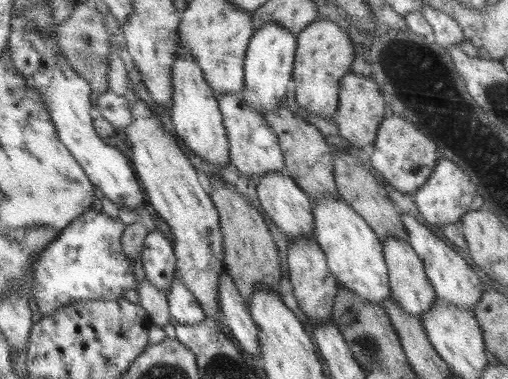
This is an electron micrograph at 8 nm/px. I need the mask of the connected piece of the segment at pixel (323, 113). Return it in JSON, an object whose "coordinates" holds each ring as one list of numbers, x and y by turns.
{"coordinates":[[330,19,310,23,296,35,296,38,292,80,297,105,307,114,313,113,317,117,334,119,338,110,340,81,350,72,353,59,356,57,353,42,342,27]]}

